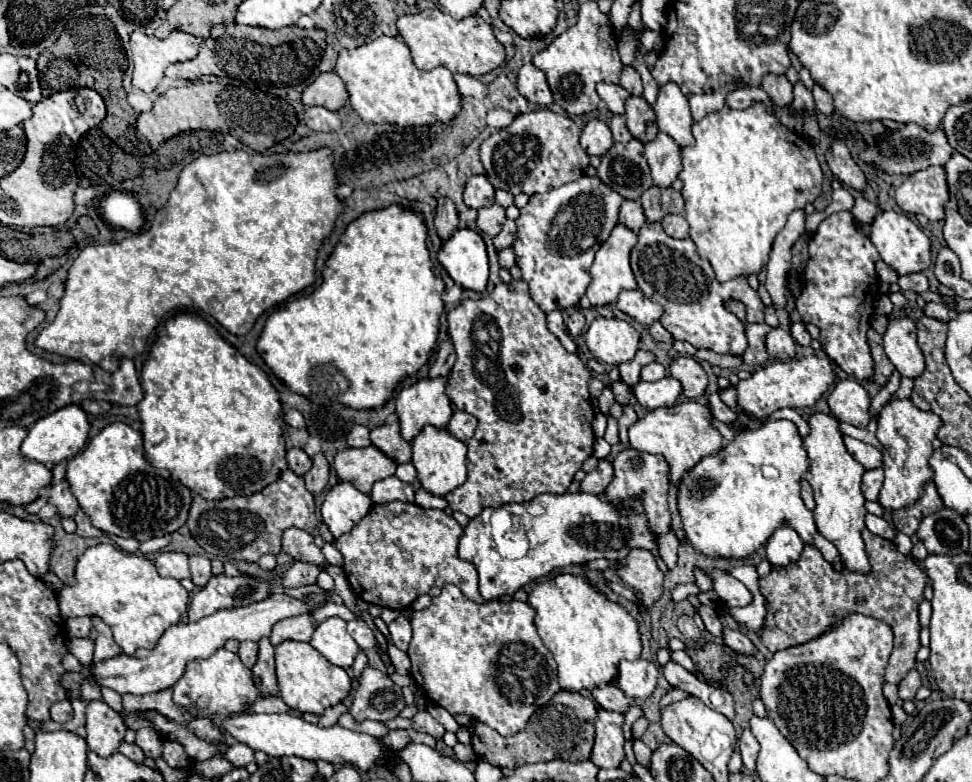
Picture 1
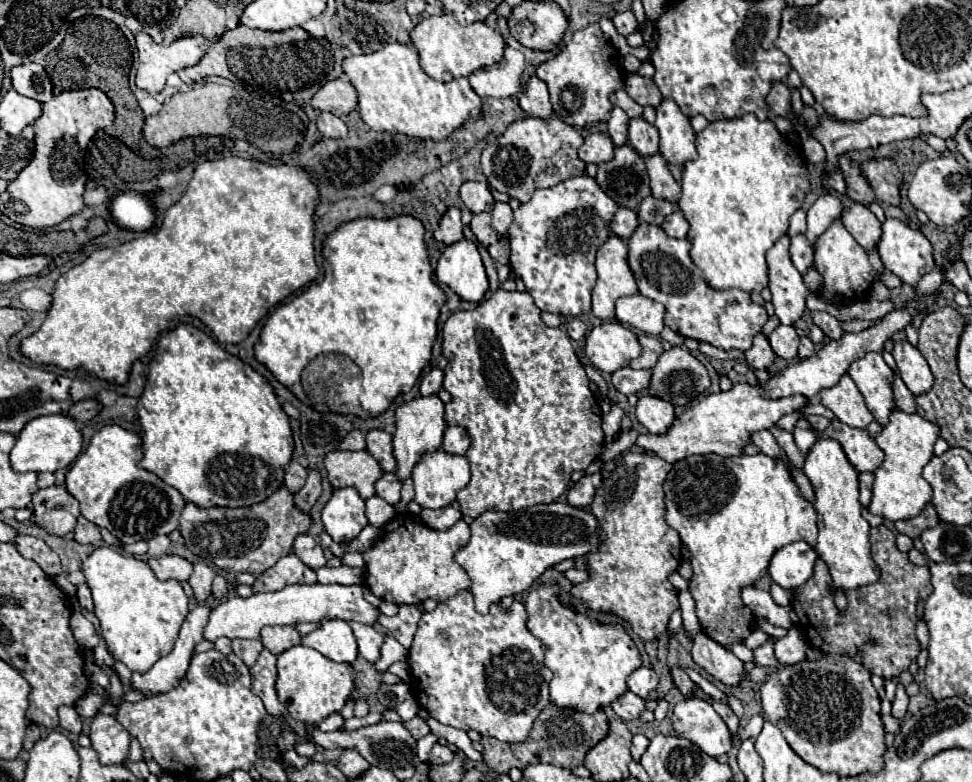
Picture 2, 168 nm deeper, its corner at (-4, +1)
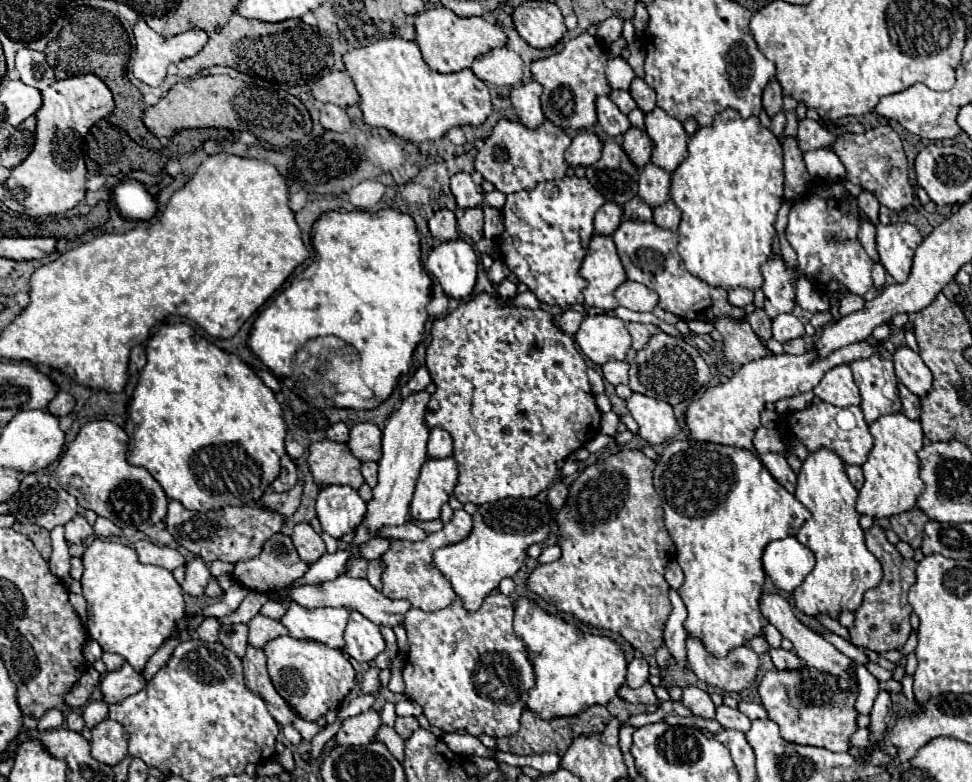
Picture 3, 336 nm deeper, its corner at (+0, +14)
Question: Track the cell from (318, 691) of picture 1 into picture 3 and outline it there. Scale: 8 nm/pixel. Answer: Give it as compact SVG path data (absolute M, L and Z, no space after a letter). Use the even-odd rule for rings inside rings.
M287 635L269 641L263 651L275 691L305 721L317 721L329 709L337 709L355 687L355 669L341 649L331 649L317 641L299 641Z

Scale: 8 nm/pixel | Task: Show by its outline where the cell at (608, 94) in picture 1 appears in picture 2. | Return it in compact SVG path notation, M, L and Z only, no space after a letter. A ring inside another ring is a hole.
M617 90L617 92L613 92L611 96L609 96L609 100L611 100L611 104L613 106L617 106L617 108L621 108L621 110L625 110L631 118L635 118L635 116L641 116L643 114L643 106L641 104L637 104L625 90Z

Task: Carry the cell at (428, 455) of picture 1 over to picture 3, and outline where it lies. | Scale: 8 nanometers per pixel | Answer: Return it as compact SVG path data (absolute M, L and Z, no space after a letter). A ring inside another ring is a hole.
M453 457L427 459L421 467L415 495L411 501L411 517L417 521L439 519L441 507L449 501L457 483L457 461Z

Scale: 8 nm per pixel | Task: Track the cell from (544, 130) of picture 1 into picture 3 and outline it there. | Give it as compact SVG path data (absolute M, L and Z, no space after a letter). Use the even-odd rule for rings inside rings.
M503 119L495 125L491 137L479 149L475 157L475 171L479 171L485 181L493 183L495 189L505 195L523 189L533 189L541 181L553 181L565 177L569 165L565 163L563 155L569 145L571 139L567 137L567 133L549 121L545 121L539 129L531 131L517 121L511 123Z

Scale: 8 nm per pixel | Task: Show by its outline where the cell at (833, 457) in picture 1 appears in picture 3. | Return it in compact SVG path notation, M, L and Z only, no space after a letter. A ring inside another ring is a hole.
M829 449L809 453L797 479L795 497L811 513L795 537L815 555L813 571L793 591L795 607L809 617L821 613L831 619L839 619L839 613L843 611L857 611L863 593L881 583L883 571L865 545L863 529L859 527L859 513L855 511L857 489L849 483L843 461Z

